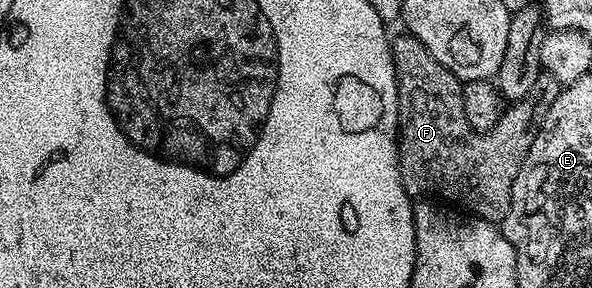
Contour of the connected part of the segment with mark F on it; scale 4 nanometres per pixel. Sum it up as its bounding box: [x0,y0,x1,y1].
[391,33,563,224]

